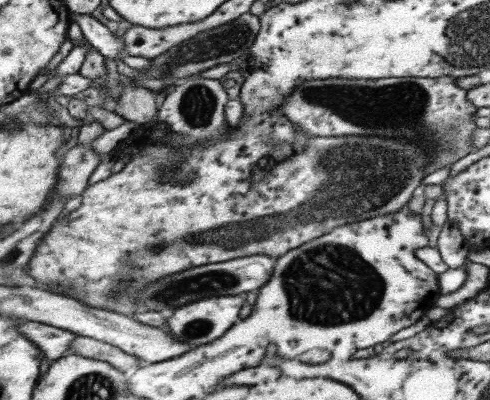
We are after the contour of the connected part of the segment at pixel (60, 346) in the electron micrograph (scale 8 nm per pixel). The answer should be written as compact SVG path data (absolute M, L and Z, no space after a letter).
M19 321L17 329L33 342L49 362L60 358L77 334L44 323Z

